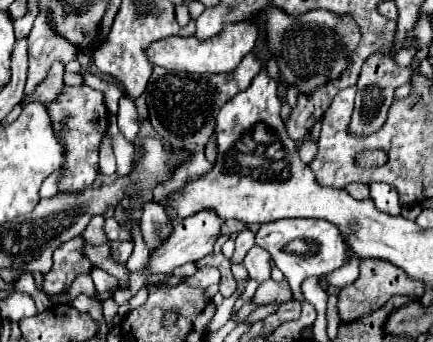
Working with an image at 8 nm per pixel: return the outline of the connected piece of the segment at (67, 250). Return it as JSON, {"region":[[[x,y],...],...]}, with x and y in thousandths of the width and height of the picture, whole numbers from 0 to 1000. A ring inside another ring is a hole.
{"region":[[[187,690],[145,711],[122,743],[118,795],[99,807],[99,854],[109,865],[150,860],[178,807],[208,798],[210,778],[215,772],[192,743],[192,696]]]}

